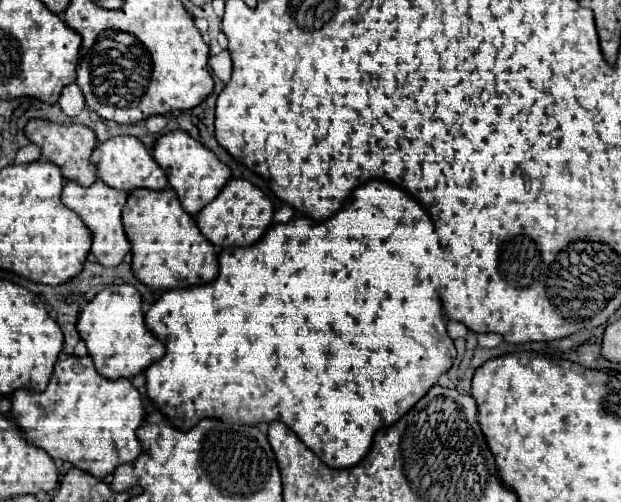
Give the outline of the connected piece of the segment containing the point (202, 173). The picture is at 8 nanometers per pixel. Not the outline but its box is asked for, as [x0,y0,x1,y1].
[153,130,231,216]

